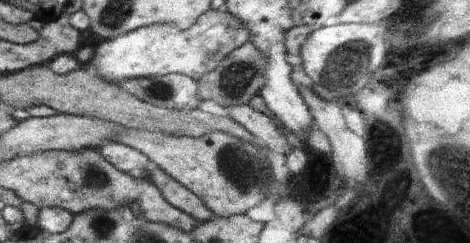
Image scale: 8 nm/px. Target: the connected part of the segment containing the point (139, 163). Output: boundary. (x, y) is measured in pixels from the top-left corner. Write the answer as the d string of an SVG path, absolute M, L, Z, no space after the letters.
M106 142L98 147L99 155L123 173L138 173L149 175L152 172L153 163L148 161L140 151L134 151L128 145L122 143Z

